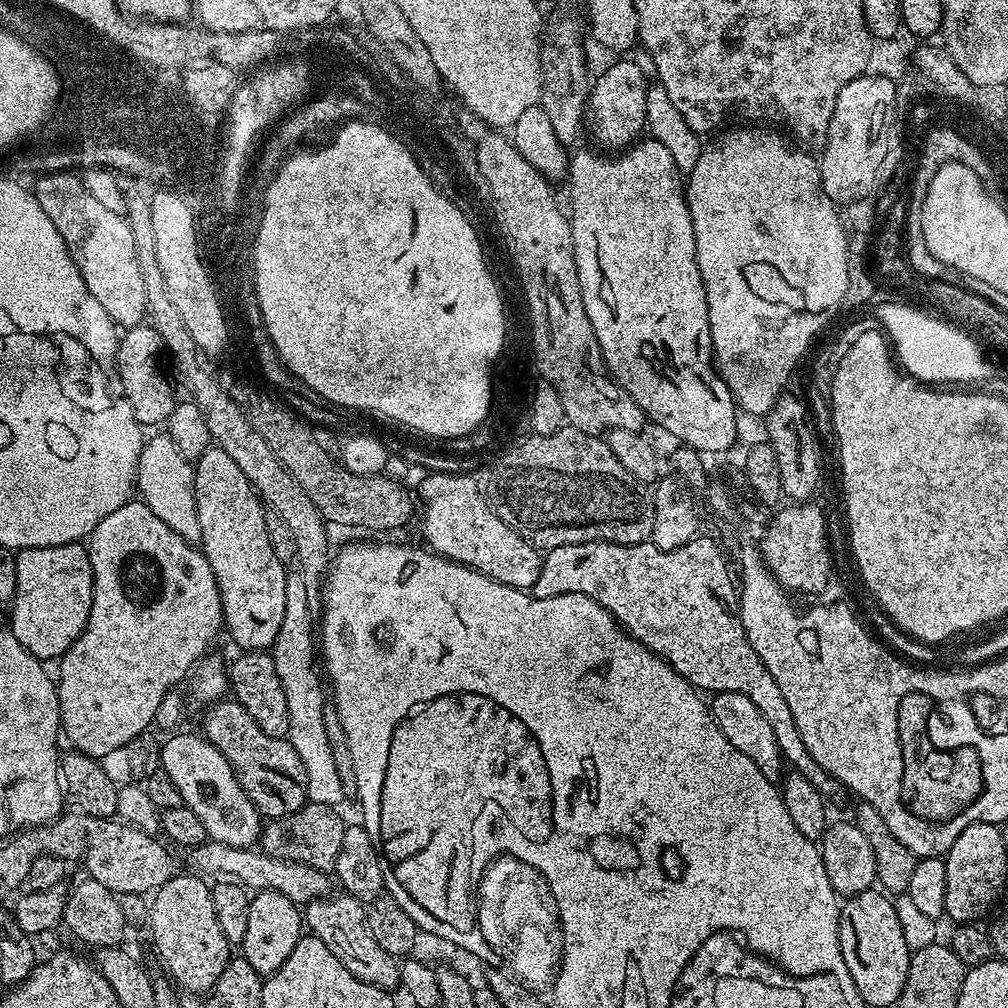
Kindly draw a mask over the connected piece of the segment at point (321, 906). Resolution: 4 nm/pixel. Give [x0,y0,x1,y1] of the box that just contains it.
[302,894,400,990]

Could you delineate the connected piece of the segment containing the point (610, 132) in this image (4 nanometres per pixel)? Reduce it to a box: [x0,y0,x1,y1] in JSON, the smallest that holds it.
[585,58,648,150]

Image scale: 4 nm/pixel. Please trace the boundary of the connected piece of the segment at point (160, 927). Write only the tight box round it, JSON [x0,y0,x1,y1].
[152,874,230,994]

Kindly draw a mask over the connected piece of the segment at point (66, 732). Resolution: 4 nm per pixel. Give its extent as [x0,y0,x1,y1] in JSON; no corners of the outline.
[56,502,224,757]

